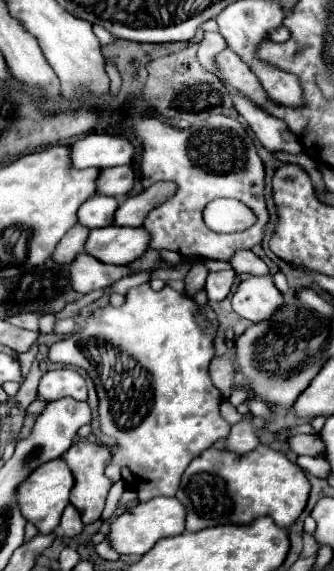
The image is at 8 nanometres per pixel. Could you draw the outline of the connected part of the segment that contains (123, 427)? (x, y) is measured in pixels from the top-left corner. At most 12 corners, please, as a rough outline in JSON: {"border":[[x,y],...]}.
{"border":[[144,283],[56,341],[94,381],[112,463],[174,495],[230,431],[212,327]]}

